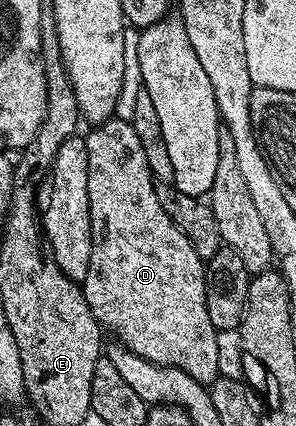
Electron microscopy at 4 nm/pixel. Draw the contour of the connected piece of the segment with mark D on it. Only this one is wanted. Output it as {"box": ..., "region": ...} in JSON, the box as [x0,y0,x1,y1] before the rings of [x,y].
{"box":[81,118,219,386],"region":[[[110,118],[88,130],[90,131],[89,136],[84,137],[84,142],[87,146],[87,202],[91,206],[91,234],[93,237],[91,238],[91,262],[87,266],[87,278],[81,284],[81,292],[85,295],[87,306],[91,306],[91,314],[102,329],[108,335],[110,332],[113,335],[112,339],[121,343],[128,352],[139,354],[139,358],[143,358],[147,362],[175,366],[186,374],[191,374],[191,378],[195,378],[195,382],[208,386],[219,376],[219,342],[217,341],[218,330],[215,326],[211,326],[211,318],[207,316],[206,261],[201,260],[199,254],[195,254],[195,246],[191,246],[187,234],[183,234],[183,230],[179,230],[179,226],[175,226],[175,222],[169,217],[167,210],[163,210],[163,206],[159,206],[155,177],[153,171],[147,166],[147,154],[143,154],[143,142],[139,138],[139,134],[135,134],[132,123],[127,120]]]}

